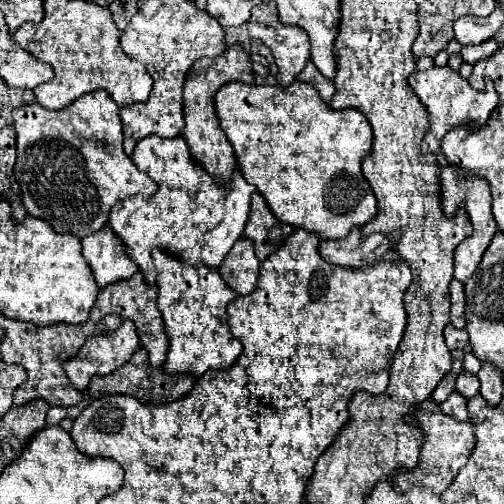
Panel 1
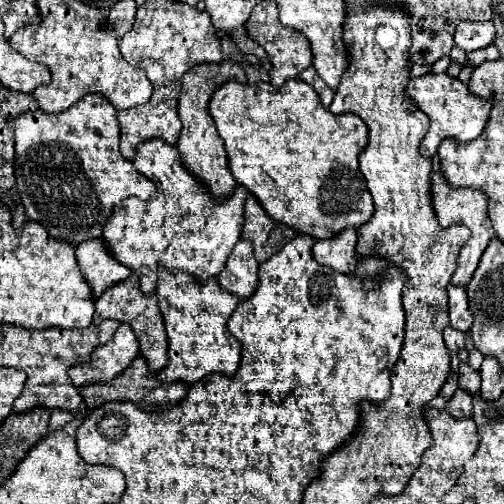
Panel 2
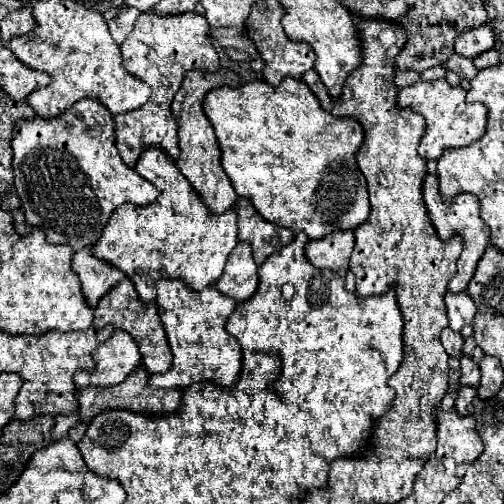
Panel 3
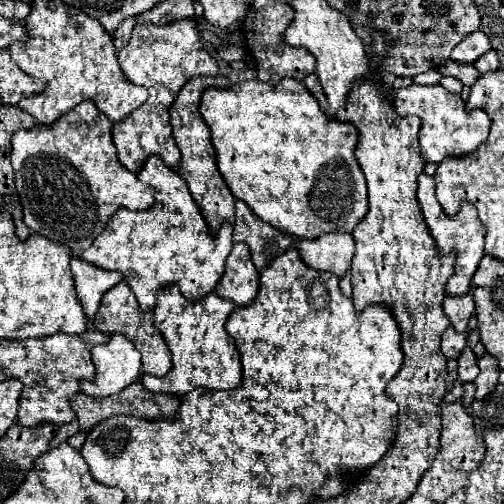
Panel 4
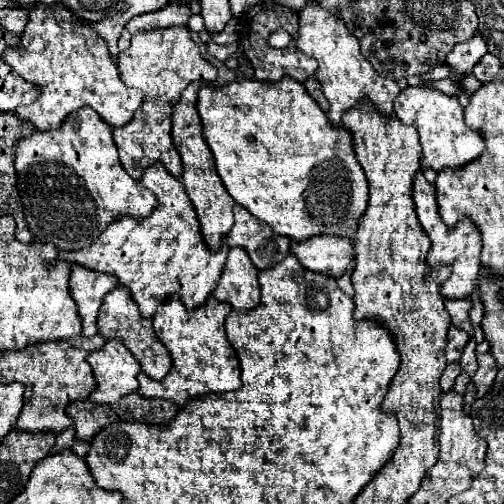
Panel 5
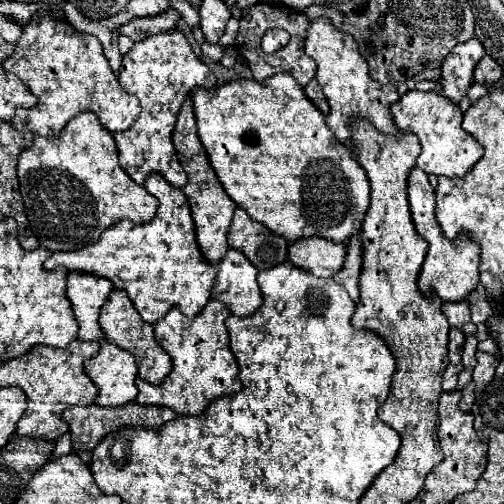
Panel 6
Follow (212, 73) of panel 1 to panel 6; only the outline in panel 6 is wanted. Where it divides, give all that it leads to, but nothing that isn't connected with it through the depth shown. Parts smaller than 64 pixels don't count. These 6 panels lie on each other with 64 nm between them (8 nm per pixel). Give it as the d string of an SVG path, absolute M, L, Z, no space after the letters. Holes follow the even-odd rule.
M186 98L184 104L182 104L182 110L178 114L178 122L176 122L176 130L172 134L172 140L174 140L174 146L176 146L178 160L180 160L184 172L188 176L188 184L184 186L182 192L186 194L186 198L190 202L190 212L192 212L200 252L202 252L204 258L208 258L208 264L216 264L216 262L222 260L222 256L228 250L226 234L228 234L228 228L232 224L232 214L234 214L236 204L232 202L232 198L224 192L222 184L218 182L218 178L216 178L216 174L214 174L214 170L212 170L212 166L208 162L206 150L198 140L196 120L194 120L194 114L192 114L192 100L190 98Z

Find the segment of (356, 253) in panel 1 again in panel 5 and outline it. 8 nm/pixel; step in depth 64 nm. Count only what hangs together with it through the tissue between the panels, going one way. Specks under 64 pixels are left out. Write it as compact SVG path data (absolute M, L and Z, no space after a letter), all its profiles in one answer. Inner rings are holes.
M310 236L304 242L292 242L290 252L312 272L338 278L352 262L352 244L348 238Z

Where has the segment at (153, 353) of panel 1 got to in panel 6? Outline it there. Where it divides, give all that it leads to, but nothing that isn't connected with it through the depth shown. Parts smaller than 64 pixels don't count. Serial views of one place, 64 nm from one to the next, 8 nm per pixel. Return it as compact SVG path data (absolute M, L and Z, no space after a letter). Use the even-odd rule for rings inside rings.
M112 290L106 304L100 310L100 326L104 330L104 336L108 342L116 344L122 350L128 350L138 364L138 376L150 384L160 384L172 370L170 356L162 350L162 346L154 338L154 328L140 318L136 312L132 300L128 300L128 294L122 290Z

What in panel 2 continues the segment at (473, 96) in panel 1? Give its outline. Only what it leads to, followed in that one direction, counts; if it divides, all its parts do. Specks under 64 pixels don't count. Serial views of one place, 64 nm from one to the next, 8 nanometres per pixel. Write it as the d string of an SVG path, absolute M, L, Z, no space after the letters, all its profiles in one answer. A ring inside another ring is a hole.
M424 74L420 78L410 78L406 86L406 96L412 98L414 104L418 104L418 108L424 110L424 114L430 118L430 130L420 144L420 154L426 158L432 158L438 152L440 142L446 138L458 142L476 140L486 128L488 114L492 108L492 100L472 96L460 80L450 78L448 74Z

